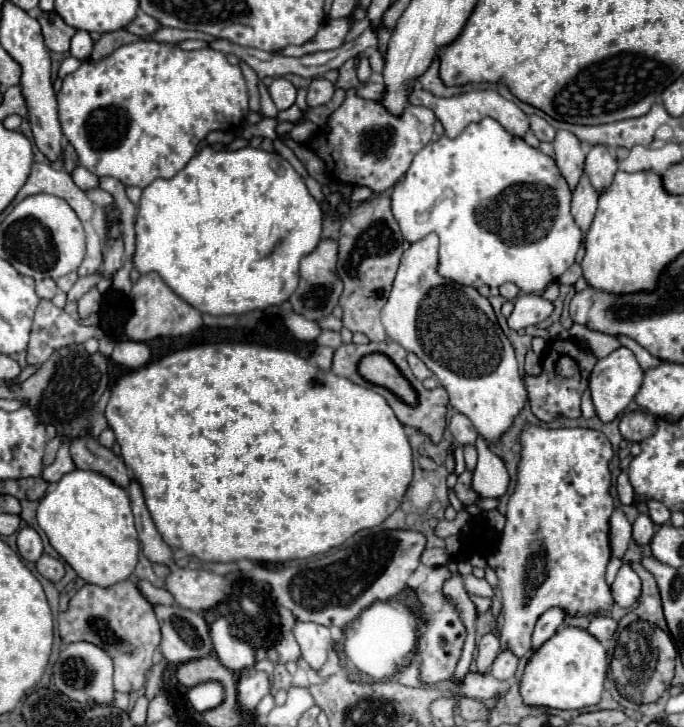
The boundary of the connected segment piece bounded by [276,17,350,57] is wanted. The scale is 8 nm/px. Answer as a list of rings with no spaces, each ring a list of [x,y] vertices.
[[[344,17],[344,19],[328,19],[316,33],[316,37],[302,45],[302,47],[296,47],[296,45],[290,45],[290,47],[284,47],[282,51],[276,51],[278,55],[286,55],[286,57],[302,57],[306,53],[316,53],[316,51],[328,51],[328,49],[336,49],[344,43],[344,37],[350,29],[350,19]]]

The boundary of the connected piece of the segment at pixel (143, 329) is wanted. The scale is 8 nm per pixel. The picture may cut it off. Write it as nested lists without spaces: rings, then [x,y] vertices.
[[[156,273],[142,275],[134,283],[130,297],[134,303],[134,315],[126,323],[126,335],[134,341],[150,341],[160,335],[188,335],[202,327],[202,313],[180,299]]]

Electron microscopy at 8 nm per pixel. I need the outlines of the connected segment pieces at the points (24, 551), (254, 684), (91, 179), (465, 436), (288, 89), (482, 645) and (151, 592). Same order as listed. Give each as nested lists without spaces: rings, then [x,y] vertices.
[[[22,527],[18,531],[18,553],[26,561],[36,561],[42,555],[42,539],[32,527]]]
[[[254,671],[252,675],[242,675],[238,683],[238,701],[242,711],[254,711],[264,695],[270,693],[270,681],[264,671]]]
[[[78,165],[70,175],[72,175],[74,183],[76,183],[80,189],[92,189],[92,187],[98,187],[98,177],[92,175],[92,173],[90,173],[86,167],[82,167],[82,165]]]
[[[454,413],[452,419],[450,419],[450,431],[454,435],[454,441],[458,445],[468,445],[468,443],[476,443],[476,437],[478,437],[478,431],[476,427],[472,425],[472,421],[462,415],[462,413]]]
[[[276,77],[272,81],[272,85],[268,87],[270,97],[274,101],[274,105],[278,107],[278,111],[286,111],[296,103],[296,87],[284,79],[284,77]]]
[[[492,633],[484,635],[482,641],[478,643],[478,657],[476,657],[476,669],[478,669],[478,673],[486,675],[490,671],[490,665],[496,659],[498,651],[500,651],[498,639]]]
[[[140,581],[138,589],[142,591],[142,595],[152,603],[152,605],[174,605],[172,595],[166,589],[158,589],[148,581]]]

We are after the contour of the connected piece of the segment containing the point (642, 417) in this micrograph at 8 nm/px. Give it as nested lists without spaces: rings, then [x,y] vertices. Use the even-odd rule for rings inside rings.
[[[644,411],[626,413],[620,419],[620,435],[626,441],[642,441],[656,431],[656,417]]]

